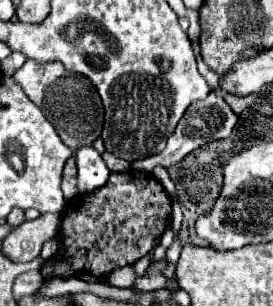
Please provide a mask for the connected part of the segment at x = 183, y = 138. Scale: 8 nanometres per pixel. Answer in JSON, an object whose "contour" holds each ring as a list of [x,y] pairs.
{"contour":[[[211,90],[207,94],[207,98],[203,100],[197,100],[189,106],[189,110],[185,110],[181,122],[177,124],[177,130],[173,132],[173,136],[169,138],[167,142],[167,148],[161,152],[161,154],[153,154],[149,158],[143,158],[143,160],[137,160],[131,164],[133,170],[141,170],[141,172],[151,172],[157,164],[159,166],[173,166],[177,162],[181,162],[189,152],[193,152],[195,148],[201,148],[203,144],[209,144],[213,140],[219,140],[219,138],[229,138],[229,134],[233,132],[235,124],[239,122],[239,116],[229,108],[229,104],[223,100],[223,96],[215,90]]]}

